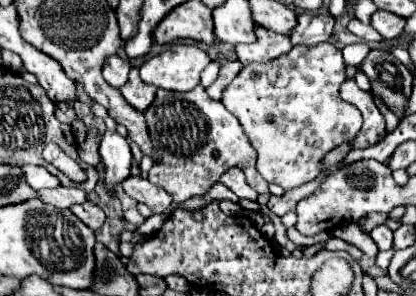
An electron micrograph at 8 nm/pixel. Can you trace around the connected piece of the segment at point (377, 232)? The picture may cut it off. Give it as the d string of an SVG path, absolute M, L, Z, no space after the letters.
M379 225L371 231L371 239L377 243L379 251L389 251L393 247L393 231L387 225Z

